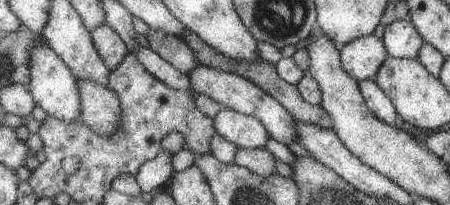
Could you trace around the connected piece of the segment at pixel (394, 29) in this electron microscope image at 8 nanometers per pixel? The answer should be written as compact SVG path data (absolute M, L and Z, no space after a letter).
M408 18L386 25L381 40L387 55L394 59L417 59L424 44Z

